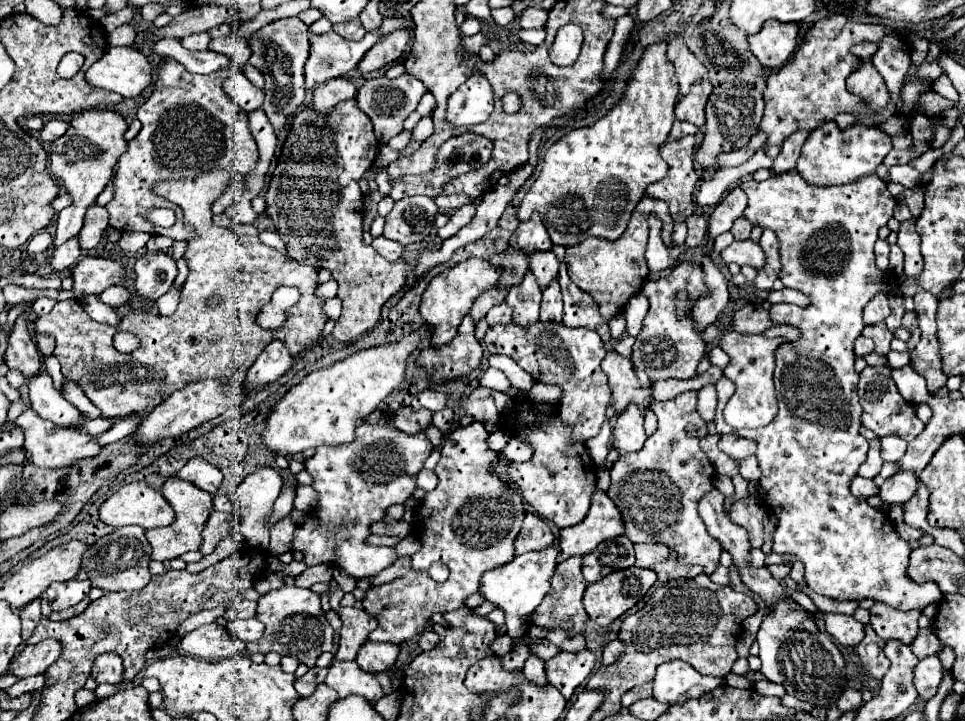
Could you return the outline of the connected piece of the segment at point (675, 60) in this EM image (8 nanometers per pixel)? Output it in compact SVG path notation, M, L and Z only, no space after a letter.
M674 37L668 43L668 59L676 69L680 83L680 99L690 91L690 87L706 77L706 67L696 59L696 55L684 45L680 37Z

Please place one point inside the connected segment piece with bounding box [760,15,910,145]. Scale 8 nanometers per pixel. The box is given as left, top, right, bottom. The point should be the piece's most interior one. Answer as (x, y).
(810, 89)

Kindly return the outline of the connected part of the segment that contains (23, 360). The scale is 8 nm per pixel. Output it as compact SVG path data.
M18 317L12 335L8 337L8 349L4 355L4 363L10 369L18 369L26 379L30 379L32 375L36 375L40 371L40 353L36 349L36 343L32 341L30 333L28 333L28 325L26 321L22 321L22 317Z

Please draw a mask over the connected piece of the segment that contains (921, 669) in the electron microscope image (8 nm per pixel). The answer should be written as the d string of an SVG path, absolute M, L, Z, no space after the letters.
M934 655L926 657L916 665L914 685L916 685L918 695L924 701L928 701L928 699L932 699L936 695L940 681L942 681L942 665L940 665L938 657L934 657Z

